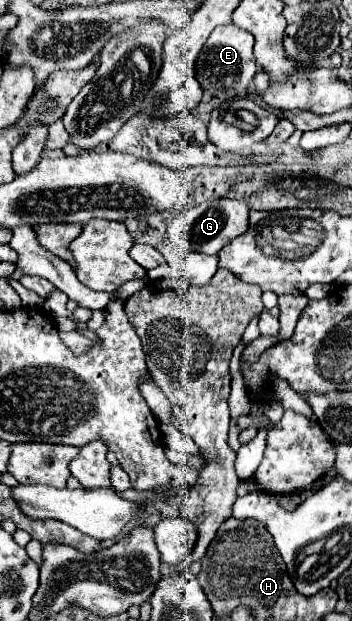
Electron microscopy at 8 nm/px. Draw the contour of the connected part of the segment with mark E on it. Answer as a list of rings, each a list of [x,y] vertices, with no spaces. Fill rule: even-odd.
[[[235,24],[217,26],[197,58],[197,80],[201,88],[223,100],[245,96],[257,72],[257,64],[253,58],[253,42],[253,36],[237,28]]]

